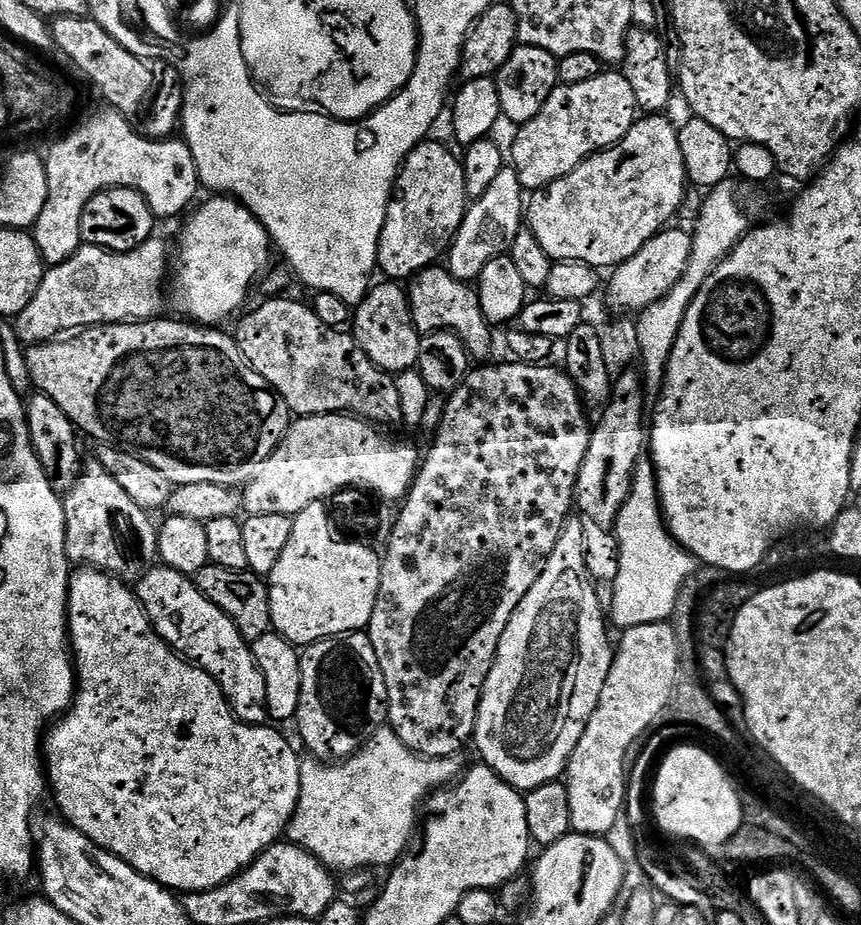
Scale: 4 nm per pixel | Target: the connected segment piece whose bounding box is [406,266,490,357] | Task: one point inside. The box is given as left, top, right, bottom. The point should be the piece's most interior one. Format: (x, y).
(436, 298)

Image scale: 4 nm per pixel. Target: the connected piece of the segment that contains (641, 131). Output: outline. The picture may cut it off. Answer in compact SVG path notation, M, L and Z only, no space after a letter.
M648 114L637 119L617 144L588 157L570 174L531 193L532 200L530 196L526 204L526 224L553 261L581 260L597 270L615 269L617 264L638 254L645 242L661 231L683 206L684 191L689 191L690 185L682 162L677 125L672 125L666 117Z

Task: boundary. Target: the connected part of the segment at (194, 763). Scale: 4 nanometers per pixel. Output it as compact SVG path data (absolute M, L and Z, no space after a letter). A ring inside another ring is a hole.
M80 566L76 573L72 577L66 580L68 586L68 594L66 597L66 607L68 610L68 619L66 621L66 632L70 637L70 644L72 640L71 651L74 653L74 672L78 677L78 687L74 692L74 703L71 705L70 711L59 721L60 725L56 728L56 748L47 749L46 752L46 780L56 791L56 804L60 807L60 812L65 816L67 823L71 827L80 831L81 834L85 835L86 838L92 839L97 846L105 848L105 850L112 852L118 858L125 860L129 866L133 867L134 870L141 872L144 876L151 877L157 883L161 884L169 890L175 890L180 894L187 893L198 893L205 892L208 889L218 888L221 885L227 884L227 882L236 876L237 873L243 871L251 862L251 859L256 851L256 848L264 848L264 844L268 842L277 842L285 833L289 822L291 821L291 815L296 812L296 806L298 798L300 797L301 788L301 778L300 778L300 761L301 759L296 756L294 749L288 745L288 740L284 736L279 736L272 728L267 728L264 724L243 724L242 721L238 720L232 711L234 711L233 705L224 697L224 692L219 686L216 685L216 680L212 675L202 668L197 668L195 664L191 662L186 662L184 657L173 652L171 648L168 647L168 643L163 640L162 637L158 635L155 628L153 628L150 621L148 621L148 615L144 612L144 607L140 605L140 599L136 596L135 591L123 579L117 578L109 572L106 572L95 566ZM224 778L246 778L246 804L231 804L230 801L233 800L234 796L238 795L240 790L236 786L217 786L218 781Z

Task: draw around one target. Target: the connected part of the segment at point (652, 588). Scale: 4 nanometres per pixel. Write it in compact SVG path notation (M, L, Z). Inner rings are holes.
M640 460L634 470L632 487L614 523L614 535L618 545L617 576L610 587L612 609L610 616L616 619L618 627L632 627L636 624L663 623L675 615L677 598L683 591L684 580L700 568L699 560L689 554L672 539L660 511L659 492L656 486L656 471L651 461Z

